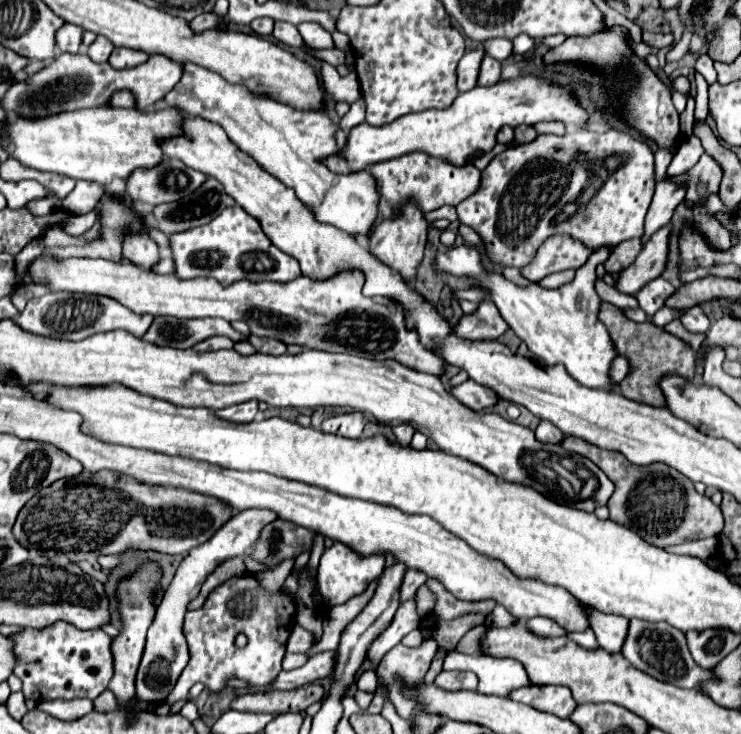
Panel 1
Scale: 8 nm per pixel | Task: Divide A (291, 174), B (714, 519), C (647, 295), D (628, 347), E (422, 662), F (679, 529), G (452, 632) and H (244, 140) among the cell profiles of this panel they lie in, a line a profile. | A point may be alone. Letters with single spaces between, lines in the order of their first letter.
A H
B F
C
D
E
G

